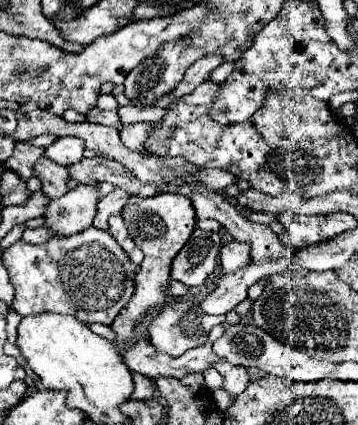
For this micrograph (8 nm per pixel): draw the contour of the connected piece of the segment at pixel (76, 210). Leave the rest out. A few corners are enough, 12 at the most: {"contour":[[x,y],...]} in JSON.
{"contour":[[79,184],[47,206],[55,236],[91,226],[99,184]]}

